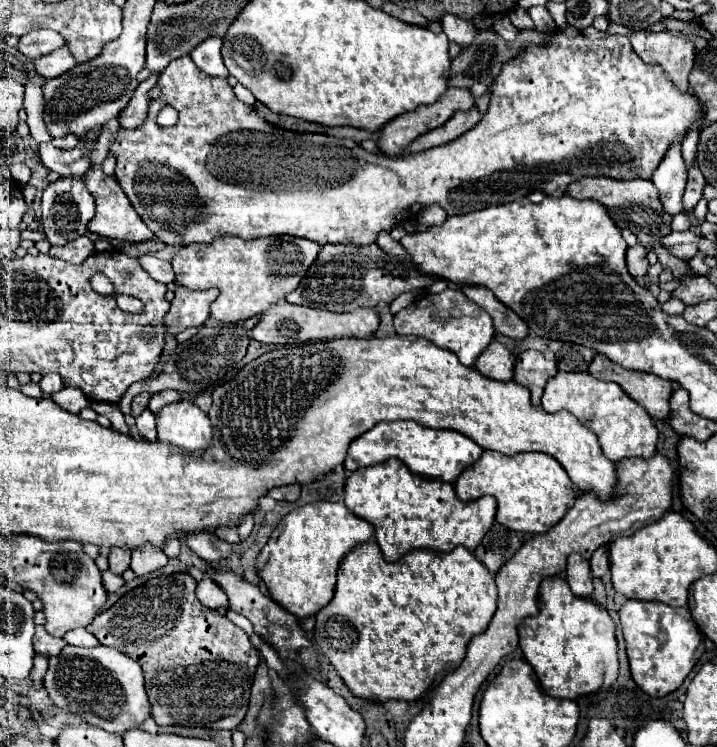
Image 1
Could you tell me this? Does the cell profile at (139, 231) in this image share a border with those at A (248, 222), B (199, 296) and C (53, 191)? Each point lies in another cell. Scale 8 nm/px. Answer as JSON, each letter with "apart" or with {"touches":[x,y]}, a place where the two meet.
{"A":{"touches":[133,206]},"B":"apart","C":{"touches":[94,203]}}

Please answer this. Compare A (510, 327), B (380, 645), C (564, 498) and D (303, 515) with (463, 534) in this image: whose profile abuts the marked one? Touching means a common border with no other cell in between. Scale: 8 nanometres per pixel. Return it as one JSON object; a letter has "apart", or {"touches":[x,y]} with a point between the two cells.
{"A":"apart","B":{"touches":[418,549]},"C":{"touches":[476,499]},"D":{"touches":[360,517]}}

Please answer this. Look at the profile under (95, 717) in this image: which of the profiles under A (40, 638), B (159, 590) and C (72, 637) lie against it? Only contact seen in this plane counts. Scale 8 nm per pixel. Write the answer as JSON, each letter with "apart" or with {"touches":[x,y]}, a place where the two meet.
{"A":{"touches":[58,653]},"B":{"touches":[141,669]},"C":{"touches":[83,646]}}

